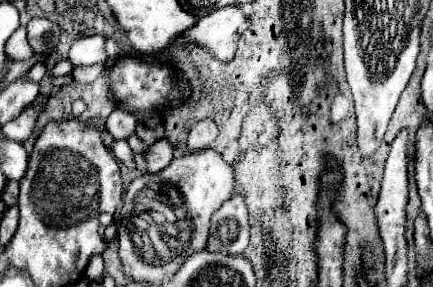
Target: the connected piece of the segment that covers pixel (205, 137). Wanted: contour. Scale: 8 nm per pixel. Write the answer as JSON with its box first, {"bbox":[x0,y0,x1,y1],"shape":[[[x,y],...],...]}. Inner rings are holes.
{"bbox":[187,120,219,152],"shape":[[[201,120],[197,124],[191,126],[189,130],[189,138],[187,138],[187,148],[191,152],[199,152],[199,150],[207,150],[211,148],[213,140],[217,138],[219,130],[217,130],[217,124],[213,120]]]}

